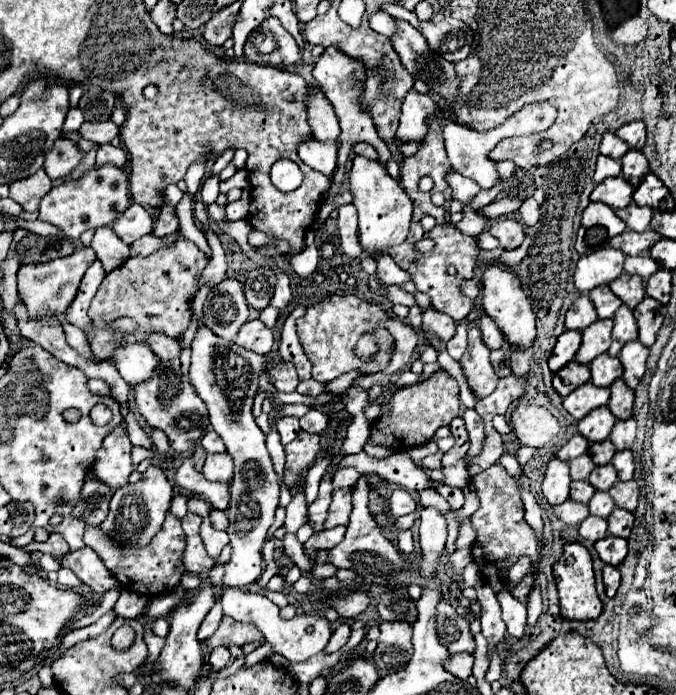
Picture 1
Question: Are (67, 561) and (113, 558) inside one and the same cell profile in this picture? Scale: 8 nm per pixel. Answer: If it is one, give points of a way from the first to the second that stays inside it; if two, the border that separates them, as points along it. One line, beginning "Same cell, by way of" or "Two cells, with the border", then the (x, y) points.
Two cells, with the border (87, 546), (100, 556), (104, 565), (119, 581), (118, 585)

